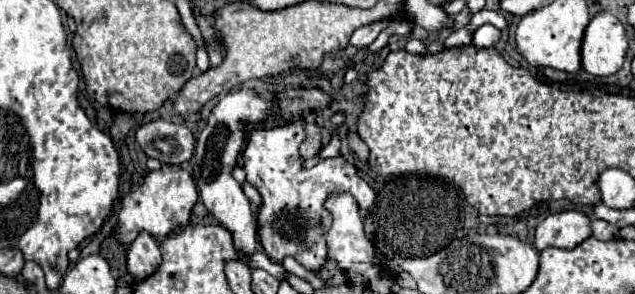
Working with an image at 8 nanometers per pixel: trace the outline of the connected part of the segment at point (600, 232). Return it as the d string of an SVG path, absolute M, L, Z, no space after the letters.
M594 218L592 220L592 236L598 240L612 240L612 238L618 238L618 228L604 220Z

